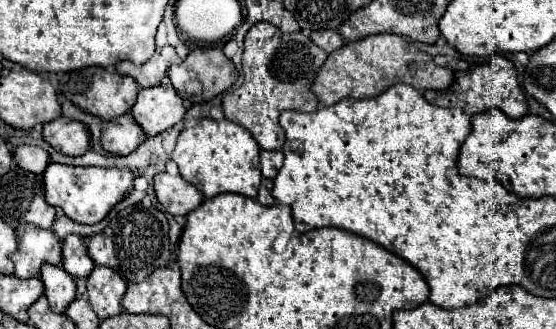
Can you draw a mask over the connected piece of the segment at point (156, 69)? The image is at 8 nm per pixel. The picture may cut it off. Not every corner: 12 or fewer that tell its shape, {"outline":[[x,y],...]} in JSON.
{"outline":[[171,45],[143,65],[121,61],[115,69],[141,87],[161,85],[167,69],[181,63]]}

